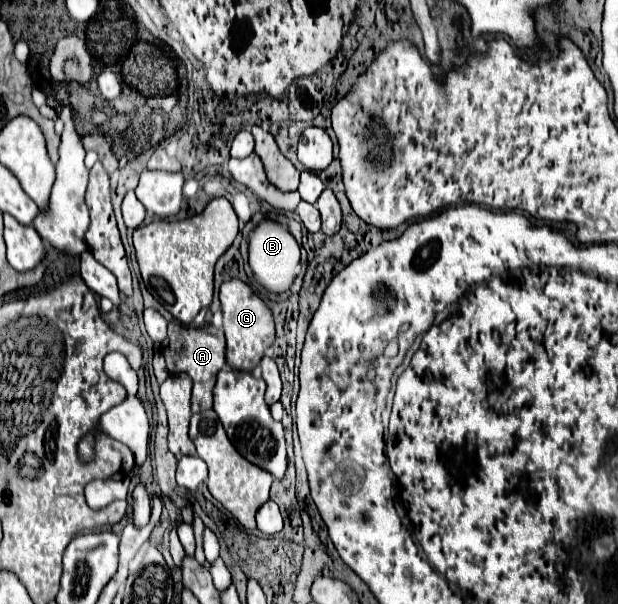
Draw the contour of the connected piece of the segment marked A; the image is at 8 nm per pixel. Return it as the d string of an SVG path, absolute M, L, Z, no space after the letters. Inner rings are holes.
M169 323L167 331L167 345L171 357L166 360L166 366L170 373L185 372L193 379L191 410L192 413L207 411L213 407L213 387L215 387L215 375L225 367L225 337L223 333L211 335L201 329L193 329L181 323Z

